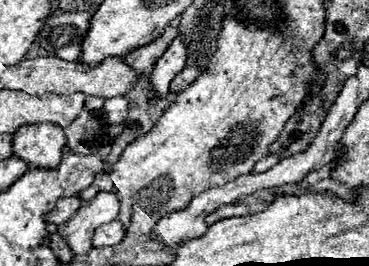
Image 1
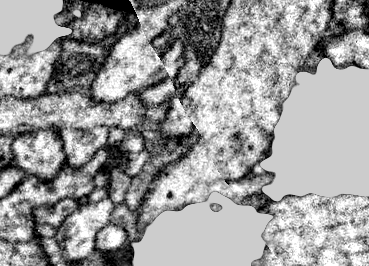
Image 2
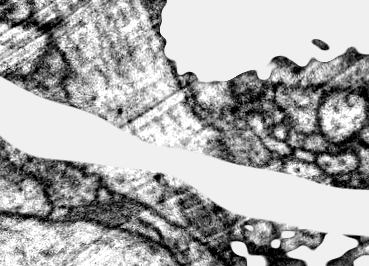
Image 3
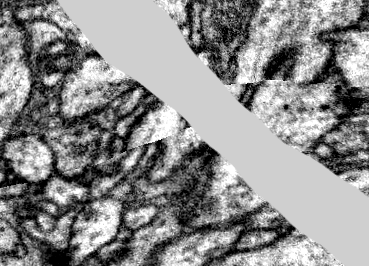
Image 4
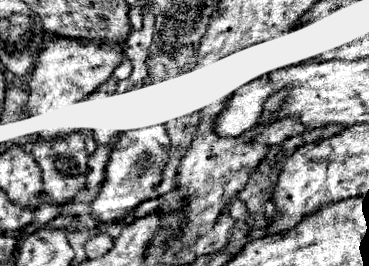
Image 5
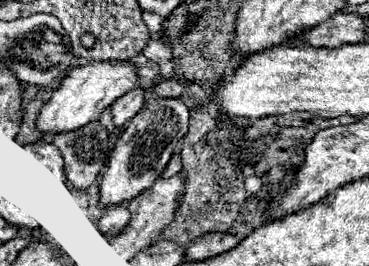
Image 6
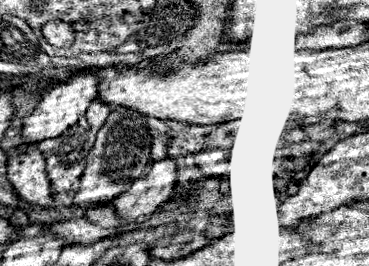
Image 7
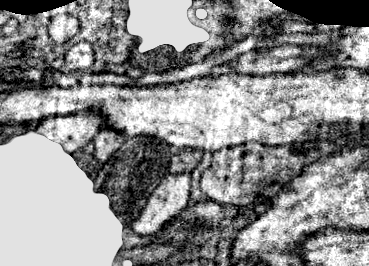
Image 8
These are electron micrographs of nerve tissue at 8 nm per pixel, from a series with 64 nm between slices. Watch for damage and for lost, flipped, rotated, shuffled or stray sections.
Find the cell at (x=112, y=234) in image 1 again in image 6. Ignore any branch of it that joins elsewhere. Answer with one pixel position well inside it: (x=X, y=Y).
(x=116, y=219)

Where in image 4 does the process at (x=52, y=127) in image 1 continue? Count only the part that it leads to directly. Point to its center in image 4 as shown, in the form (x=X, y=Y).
(x=30, y=159)

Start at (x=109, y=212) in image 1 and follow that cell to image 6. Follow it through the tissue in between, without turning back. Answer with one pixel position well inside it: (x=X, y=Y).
(x=39, y=264)

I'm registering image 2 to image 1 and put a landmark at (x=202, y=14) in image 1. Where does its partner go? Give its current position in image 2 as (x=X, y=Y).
(x=205, y=11)

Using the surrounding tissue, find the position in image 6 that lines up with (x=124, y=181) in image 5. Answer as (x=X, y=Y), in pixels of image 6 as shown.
(x=138, y=153)

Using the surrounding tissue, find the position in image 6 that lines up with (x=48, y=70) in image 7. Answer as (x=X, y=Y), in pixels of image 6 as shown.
(x=63, y=75)

